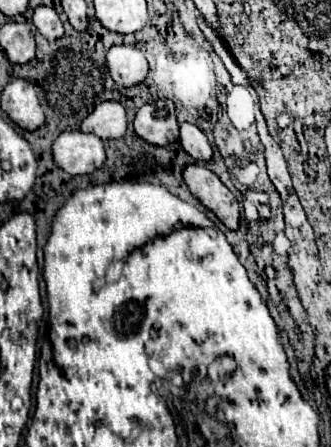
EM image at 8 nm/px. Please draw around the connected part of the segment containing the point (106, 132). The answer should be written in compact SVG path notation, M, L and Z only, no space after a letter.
M105 101L89 113L83 123L79 125L79 131L83 133L95 133L103 141L109 139L121 139L127 129L127 117L125 109L117 101Z

